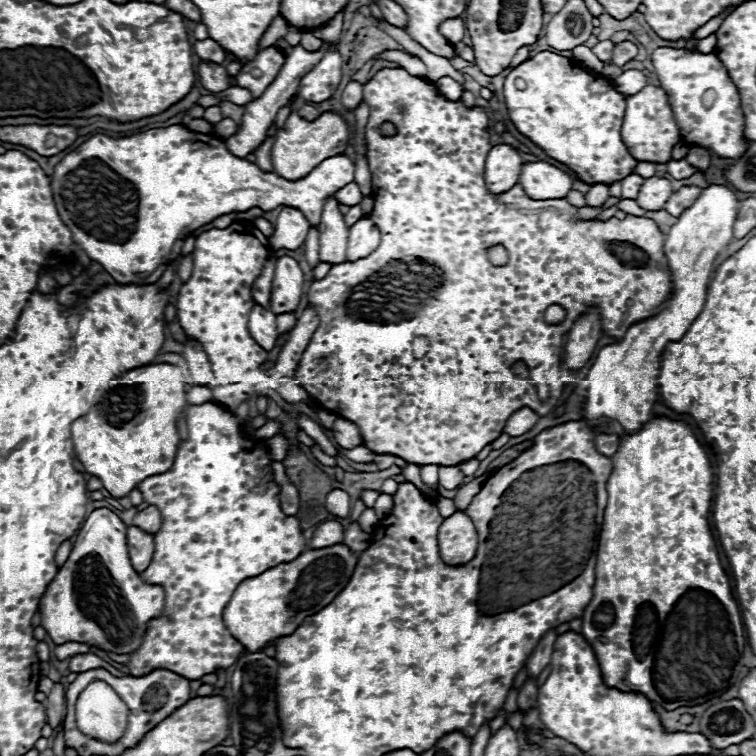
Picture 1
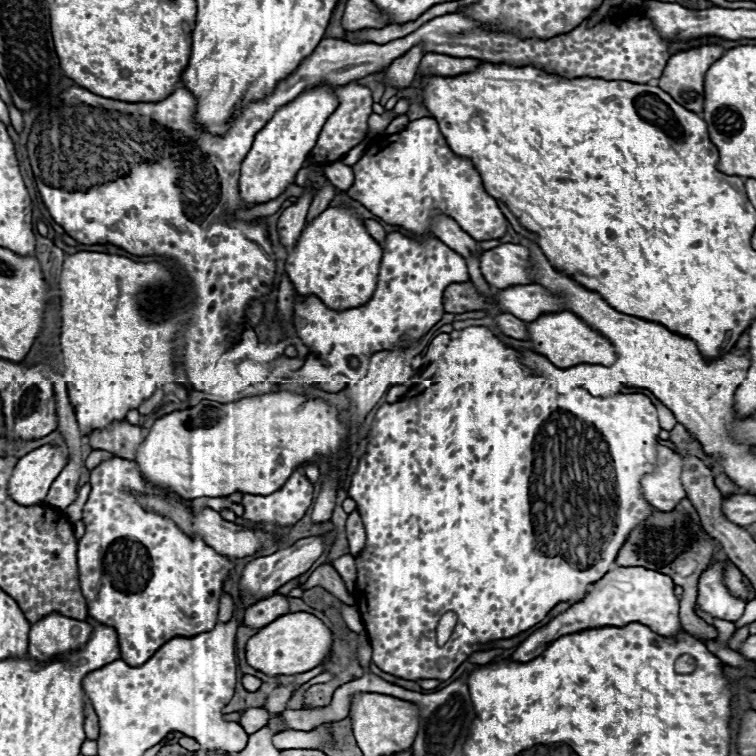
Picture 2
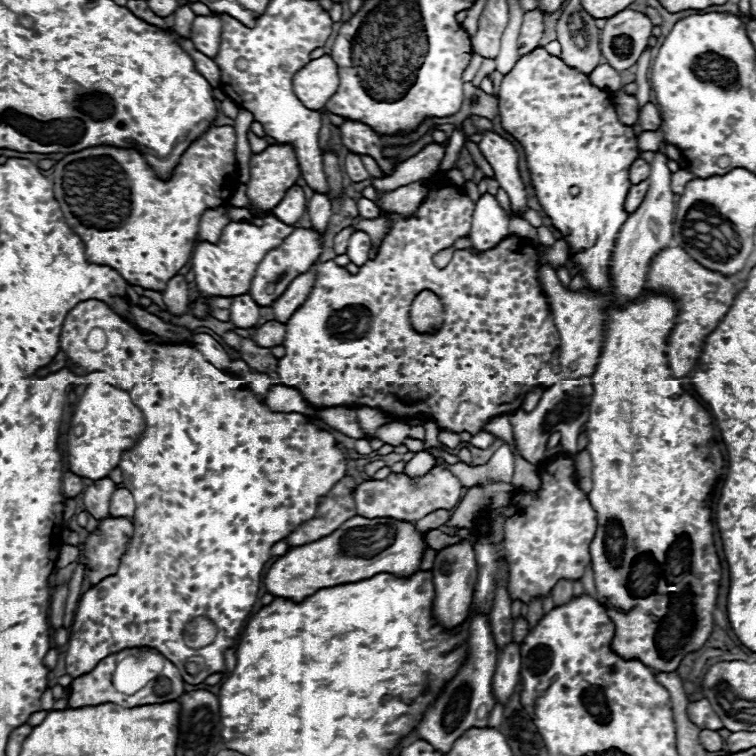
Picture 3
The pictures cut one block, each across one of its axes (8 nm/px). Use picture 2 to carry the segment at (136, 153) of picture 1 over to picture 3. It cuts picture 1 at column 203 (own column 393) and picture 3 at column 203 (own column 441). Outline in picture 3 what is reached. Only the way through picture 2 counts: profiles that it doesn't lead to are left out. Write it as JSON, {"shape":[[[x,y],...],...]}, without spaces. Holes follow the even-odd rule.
{"shape":[[[210,126],[180,156],[170,180],[158,178],[144,156],[134,148],[114,148],[106,144],[84,148],[80,152],[66,154],[54,164],[54,198],[64,212],[66,224],[82,238],[86,246],[86,258],[90,262],[114,268],[126,282],[134,286],[162,292],[162,288],[166,288],[166,280],[176,276],[178,270],[190,260],[190,254],[198,242],[198,226],[202,214],[208,208],[224,204],[238,186],[240,174],[236,166],[234,144],[236,132],[232,126]]]}

